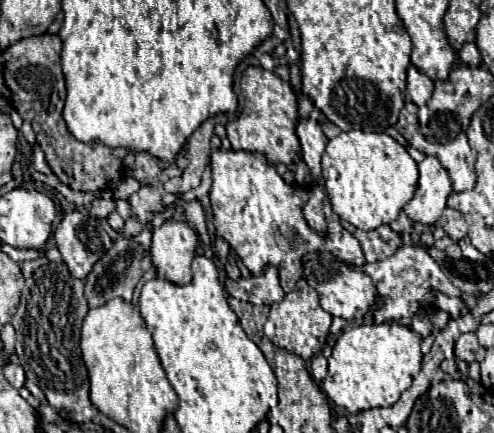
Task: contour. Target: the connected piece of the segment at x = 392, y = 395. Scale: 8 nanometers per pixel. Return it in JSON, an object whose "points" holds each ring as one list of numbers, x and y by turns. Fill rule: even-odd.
{"points":[[397,322,360,325,344,331,336,341,322,389,338,407,348,409,350,413,392,407,410,387,414,375,420,373,420,365,420,337,410,327,402,327]]}

